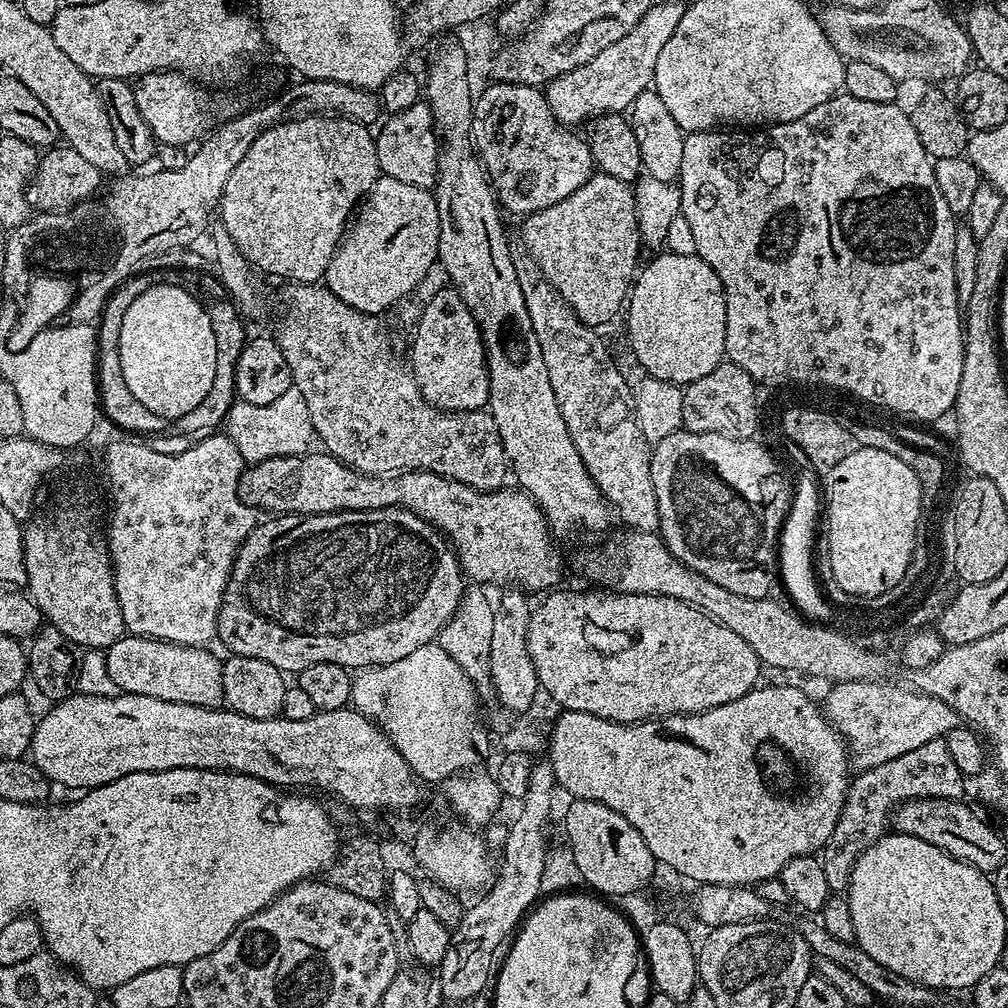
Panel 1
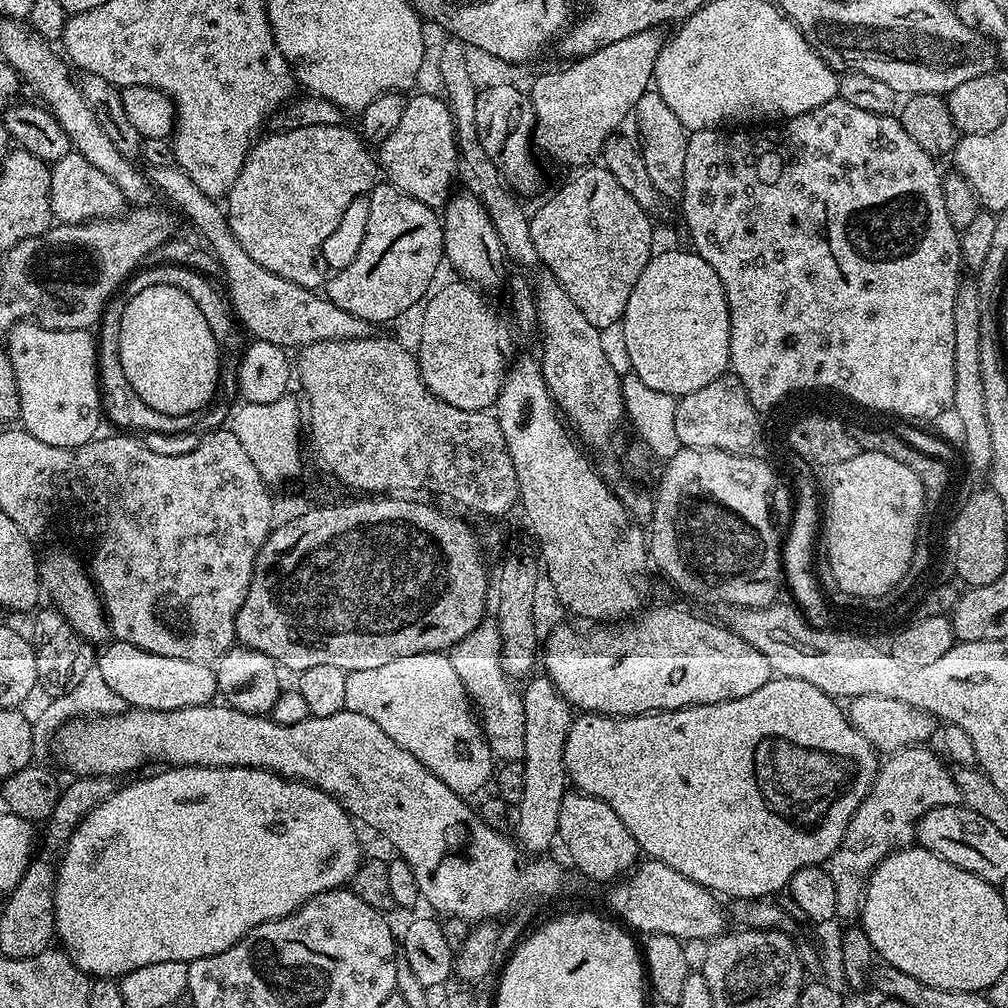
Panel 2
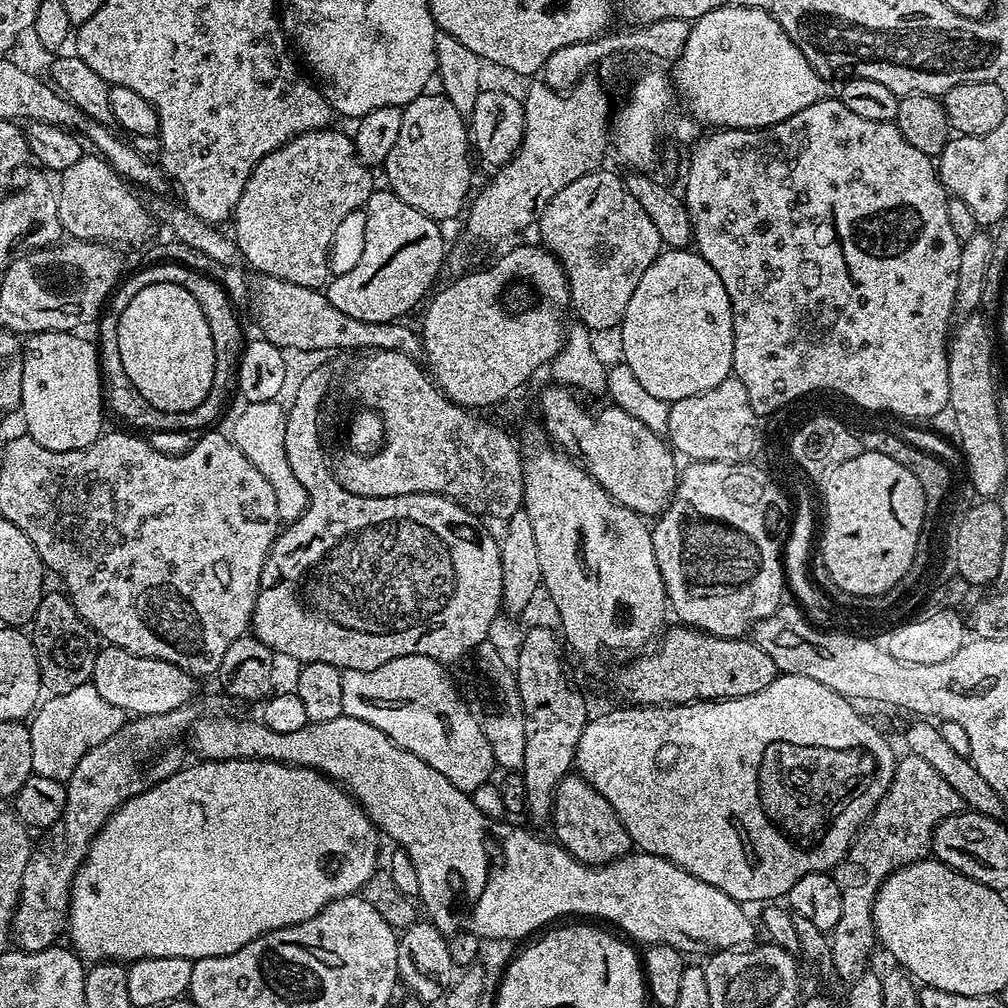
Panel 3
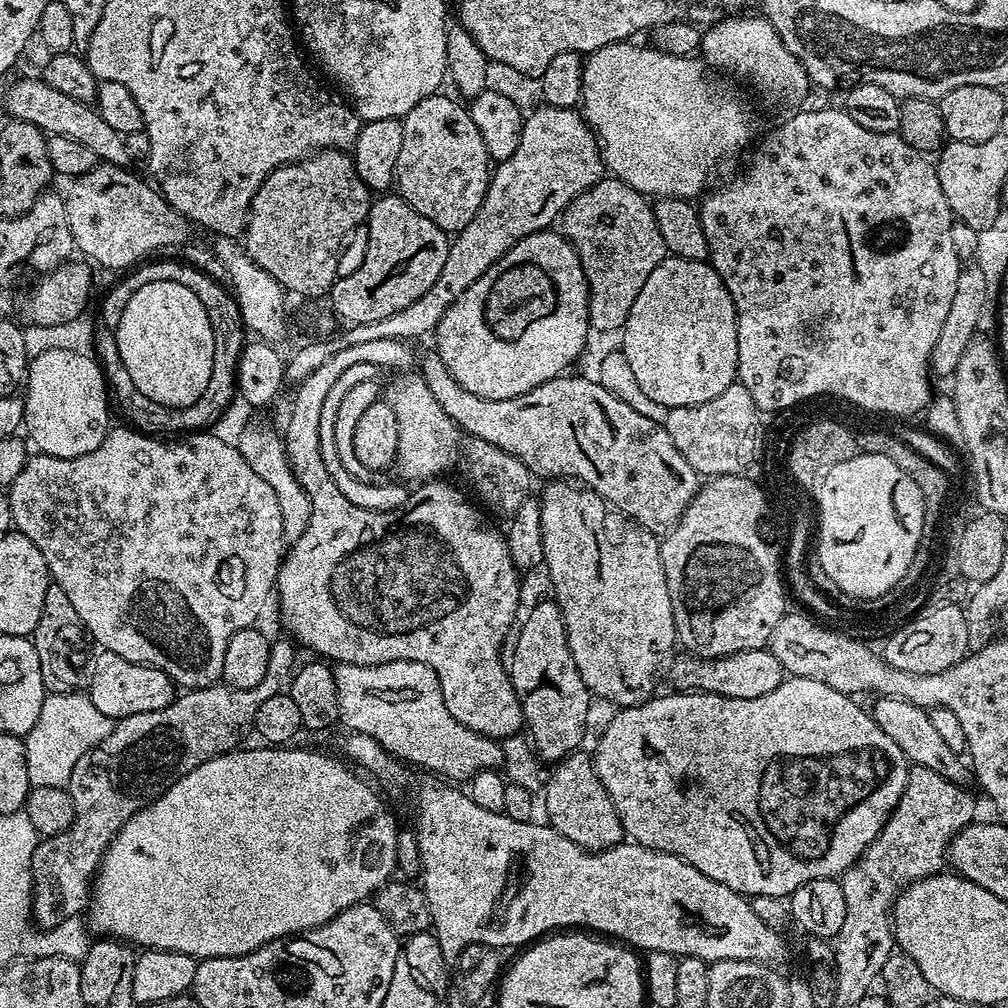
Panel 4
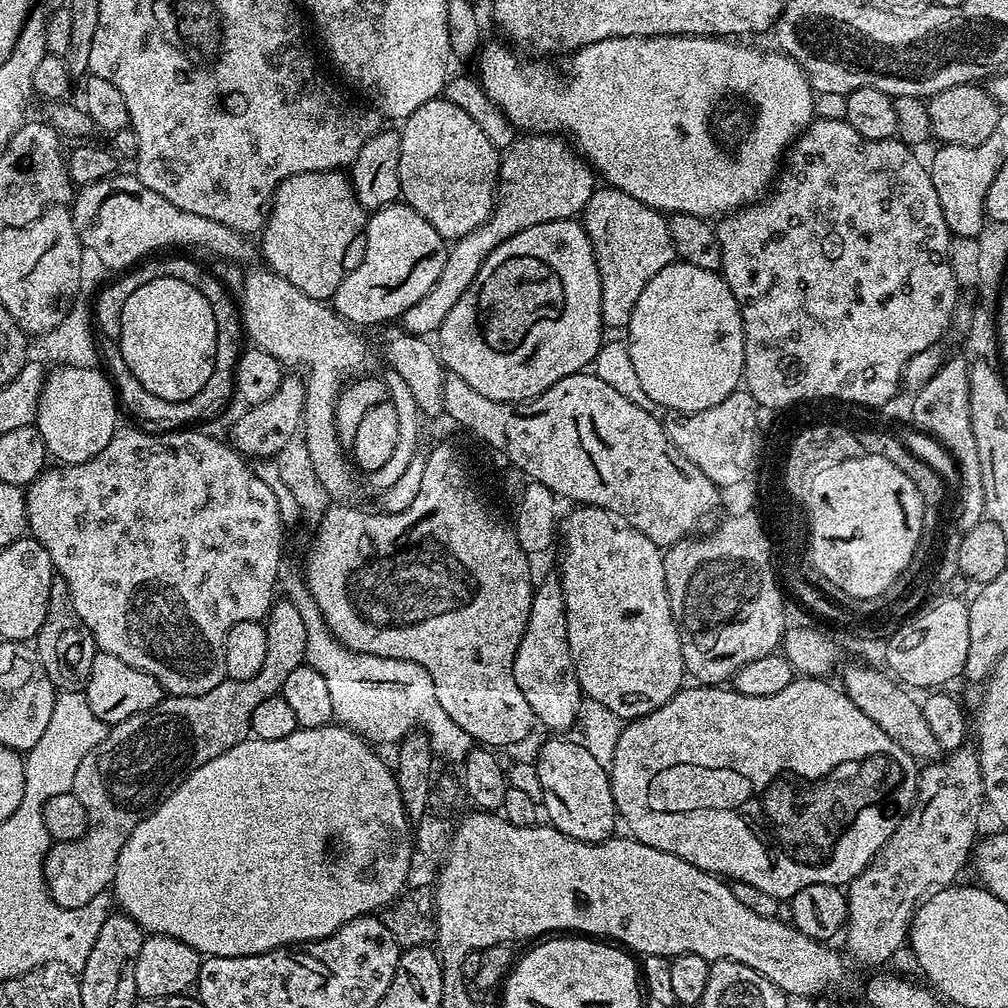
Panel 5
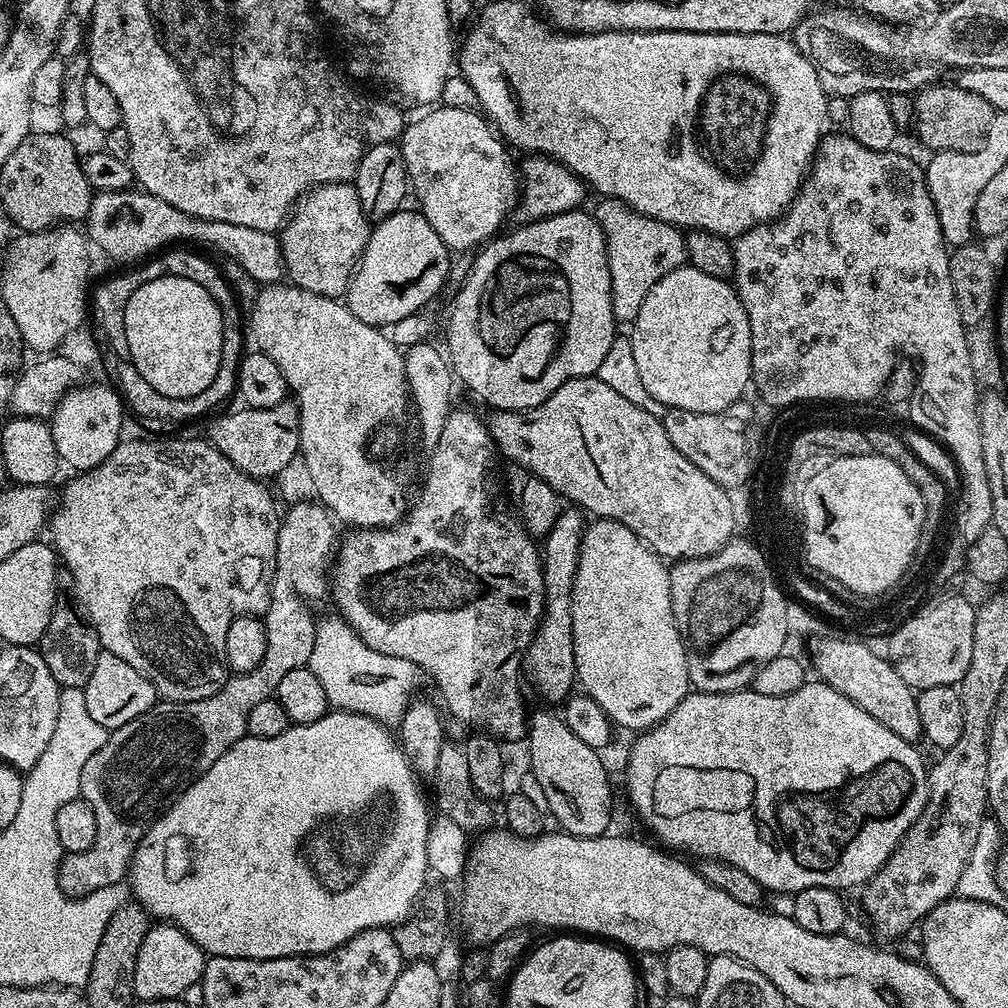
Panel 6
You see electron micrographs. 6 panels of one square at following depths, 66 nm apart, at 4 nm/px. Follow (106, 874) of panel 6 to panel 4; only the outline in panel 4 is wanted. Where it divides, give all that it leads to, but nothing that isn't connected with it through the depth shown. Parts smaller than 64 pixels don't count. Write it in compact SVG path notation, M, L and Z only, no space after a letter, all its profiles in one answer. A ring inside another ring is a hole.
M291 639L271 641L270 662L266 666L266 678L258 682L258 686L250 686L250 690L238 690L229 684L217 682L209 688L193 688L184 690L177 695L162 710L150 710L146 714L130 714L124 719L115 721L112 732L98 742L74 765L74 774L70 774L67 789L74 802L74 822L66 829L53 836L43 837L37 843L32 859L32 919L41 929L47 930L62 922L81 915L80 911L90 904L90 893L100 860L110 842L116 836L116 831L122 827L131 816L147 804L157 800L162 793L178 778L190 774L202 762L224 752L231 752L241 743L240 735L253 727L258 706L266 702L274 694L282 691L280 680L287 681L297 667L297 645Z

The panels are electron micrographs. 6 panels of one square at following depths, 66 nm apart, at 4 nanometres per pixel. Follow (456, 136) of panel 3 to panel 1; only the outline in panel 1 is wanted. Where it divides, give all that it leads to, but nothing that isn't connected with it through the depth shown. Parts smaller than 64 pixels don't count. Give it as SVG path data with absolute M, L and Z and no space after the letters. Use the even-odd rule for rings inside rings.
M417 102L406 110L391 113L387 119L379 125L380 133L377 131L374 136L381 173L398 178L398 182L410 182L410 186L435 189L440 142L430 106Z

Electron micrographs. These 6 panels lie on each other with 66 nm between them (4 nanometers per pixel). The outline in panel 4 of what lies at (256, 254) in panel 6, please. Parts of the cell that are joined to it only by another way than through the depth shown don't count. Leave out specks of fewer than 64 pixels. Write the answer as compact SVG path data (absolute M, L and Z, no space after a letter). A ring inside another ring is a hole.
M97 163L86 174L75 177L64 196L73 245L104 268L128 270L147 261L151 252L160 247L172 248L188 240L189 220L170 207L147 179L139 180L130 171L127 167Z

